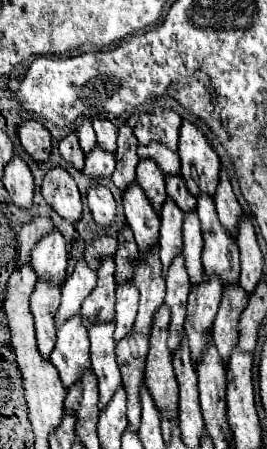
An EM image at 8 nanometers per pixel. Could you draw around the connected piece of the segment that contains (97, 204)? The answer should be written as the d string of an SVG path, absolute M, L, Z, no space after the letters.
M102 185L90 187L86 199L88 199L88 205L90 205L90 211L94 215L96 225L102 229L110 227L116 219L116 201L114 201L110 189L106 189Z

